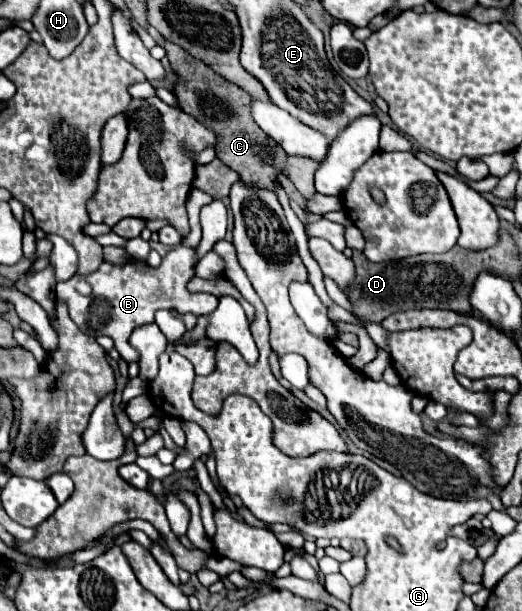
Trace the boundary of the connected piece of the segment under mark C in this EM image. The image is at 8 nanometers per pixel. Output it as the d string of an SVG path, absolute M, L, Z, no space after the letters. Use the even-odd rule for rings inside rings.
M165 40L163 48L167 52L171 68L175 70L179 78L173 90L173 94L177 96L179 108L195 116L201 124L205 124L219 136L217 158L223 160L235 172L239 172L245 184L273 190L275 174L281 172L281 168L285 166L287 154L251 118L251 96L239 86L235 86L233 82L227 82L221 74L211 70L211 66L207 66L205 62L195 60L189 52L183 52L177 44L171 44Z

